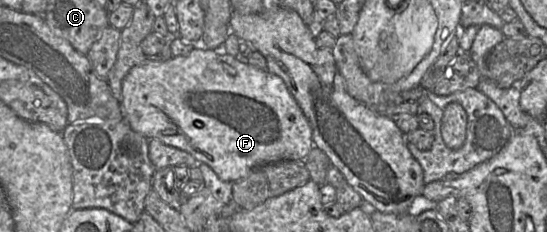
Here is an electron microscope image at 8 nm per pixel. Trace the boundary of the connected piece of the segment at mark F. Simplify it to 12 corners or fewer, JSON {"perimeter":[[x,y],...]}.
{"perimeter":[[193,48],[122,83],[123,118],[224,182],[304,160],[282,78]]}

